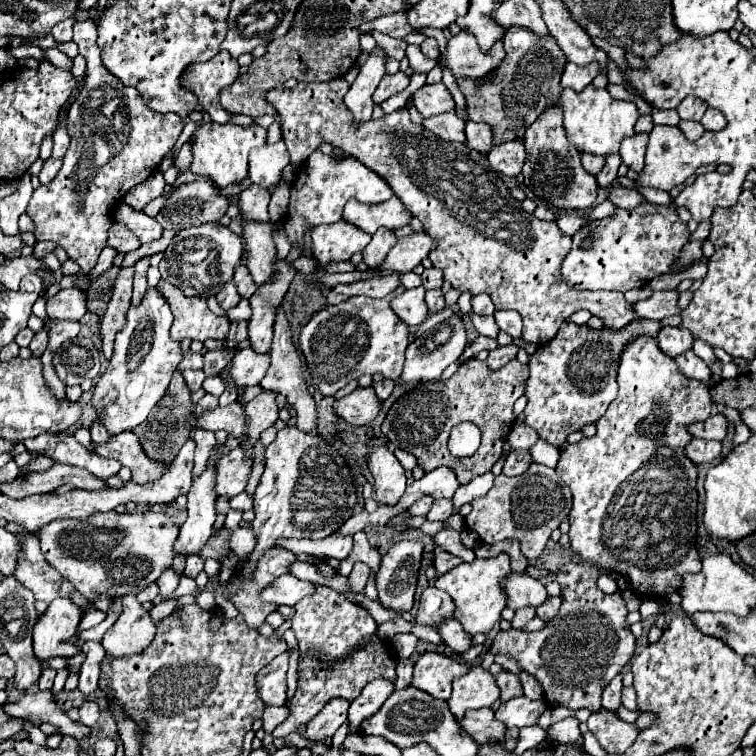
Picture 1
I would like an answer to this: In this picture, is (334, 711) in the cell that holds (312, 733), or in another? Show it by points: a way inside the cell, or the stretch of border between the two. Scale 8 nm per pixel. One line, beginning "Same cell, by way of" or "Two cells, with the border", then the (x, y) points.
Same cell, by way of (320, 720)

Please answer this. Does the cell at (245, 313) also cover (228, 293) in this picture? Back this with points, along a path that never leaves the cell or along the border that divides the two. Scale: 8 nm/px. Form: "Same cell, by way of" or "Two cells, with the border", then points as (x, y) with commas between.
Two cells, with the border (226, 311), (229, 311), (231, 310), (231, 308), (237, 306), (237, 304), (241, 301), (242, 298)

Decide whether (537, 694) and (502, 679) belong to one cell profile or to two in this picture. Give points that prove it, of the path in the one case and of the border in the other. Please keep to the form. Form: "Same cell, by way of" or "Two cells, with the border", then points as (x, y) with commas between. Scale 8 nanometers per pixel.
Two cells, with the border (517, 672), (520, 683), (523, 687), (524, 695)

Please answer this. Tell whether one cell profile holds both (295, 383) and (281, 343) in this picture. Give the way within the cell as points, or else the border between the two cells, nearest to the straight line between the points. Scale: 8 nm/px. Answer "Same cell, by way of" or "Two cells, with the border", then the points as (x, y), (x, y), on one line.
Same cell, by way of (281, 363)

